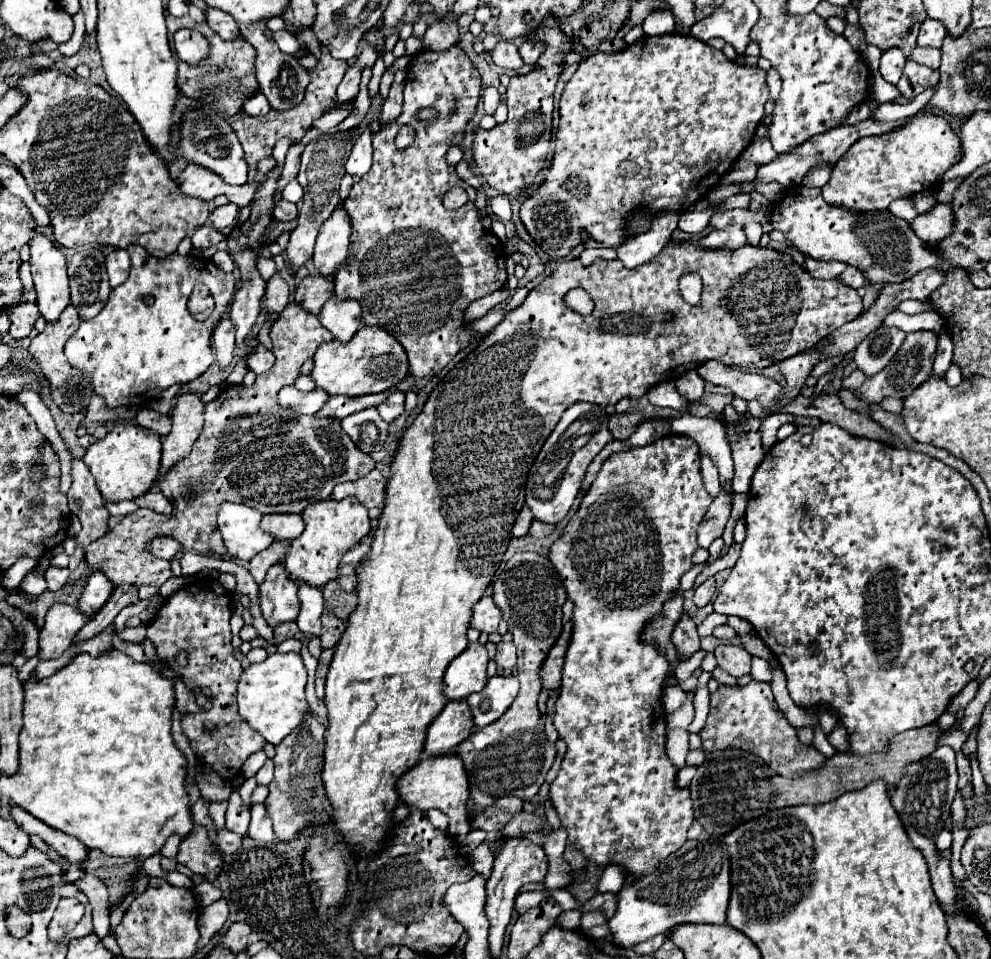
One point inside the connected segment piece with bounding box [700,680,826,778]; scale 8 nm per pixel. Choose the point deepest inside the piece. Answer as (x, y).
(743, 717)

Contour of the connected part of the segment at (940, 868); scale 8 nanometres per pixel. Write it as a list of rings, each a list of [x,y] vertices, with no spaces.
[[[940,746],[932,756],[924,758],[922,762],[910,764],[906,768],[906,774],[900,780],[898,788],[894,788],[890,794],[892,806],[900,814],[912,844],[924,854],[924,858],[928,862],[934,894],[936,894],[936,898],[938,898],[938,902],[946,914],[958,912],[956,910],[956,884],[952,880],[950,862],[946,858],[938,856],[938,850],[934,846],[934,838],[944,828],[944,822],[950,816],[950,804],[952,804],[954,794],[956,794],[958,776],[956,776],[956,760],[954,758],[956,756],[954,756],[954,750],[950,746]]]

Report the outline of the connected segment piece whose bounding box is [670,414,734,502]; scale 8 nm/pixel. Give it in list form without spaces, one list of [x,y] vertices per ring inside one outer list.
[[[682,414],[680,418],[674,418],[670,422],[670,428],[674,434],[692,438],[700,446],[700,452],[714,460],[720,472],[720,484],[728,488],[730,502],[734,502],[734,490],[732,490],[734,466],[732,466],[730,444],[728,444],[722,422],[716,418],[698,418],[692,414]]]

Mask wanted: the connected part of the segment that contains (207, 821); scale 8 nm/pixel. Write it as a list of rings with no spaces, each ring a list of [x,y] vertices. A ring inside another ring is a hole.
[[[198,800],[198,802],[192,806],[192,818],[194,818],[196,824],[204,826],[204,828],[208,830],[210,840],[214,840],[214,838],[216,838],[216,826],[214,826],[212,818],[208,816],[208,804],[210,804],[208,800]]]

